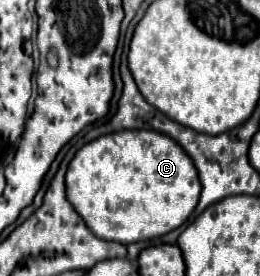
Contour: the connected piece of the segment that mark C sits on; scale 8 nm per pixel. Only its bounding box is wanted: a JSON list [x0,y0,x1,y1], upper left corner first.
[65,131,201,245]

